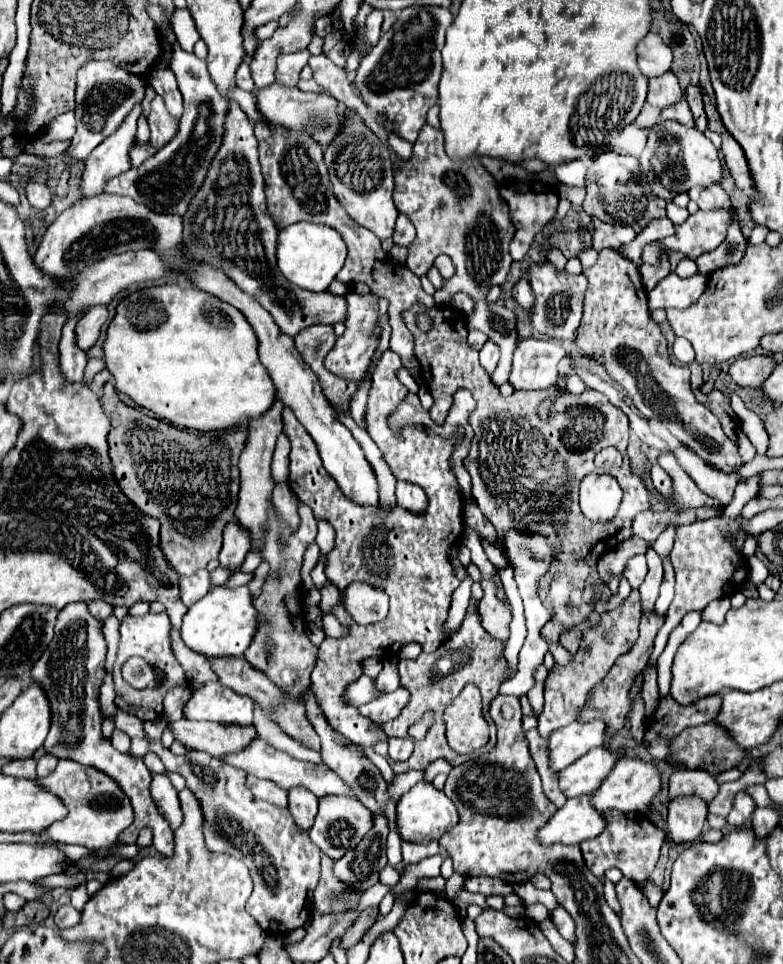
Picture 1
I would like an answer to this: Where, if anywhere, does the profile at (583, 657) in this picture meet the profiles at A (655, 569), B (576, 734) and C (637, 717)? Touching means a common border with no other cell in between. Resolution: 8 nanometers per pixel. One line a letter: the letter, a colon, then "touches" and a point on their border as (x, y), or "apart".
A: touches (640, 597)
B: touches (561, 726)
C: apart

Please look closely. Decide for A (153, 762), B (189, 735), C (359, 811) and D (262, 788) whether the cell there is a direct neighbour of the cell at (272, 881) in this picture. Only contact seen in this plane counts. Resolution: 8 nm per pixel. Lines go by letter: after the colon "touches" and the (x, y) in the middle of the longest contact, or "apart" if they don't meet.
A: touches (158, 756)
B: touches (205, 752)
C: touches (314, 843)
D: touches (261, 800)

